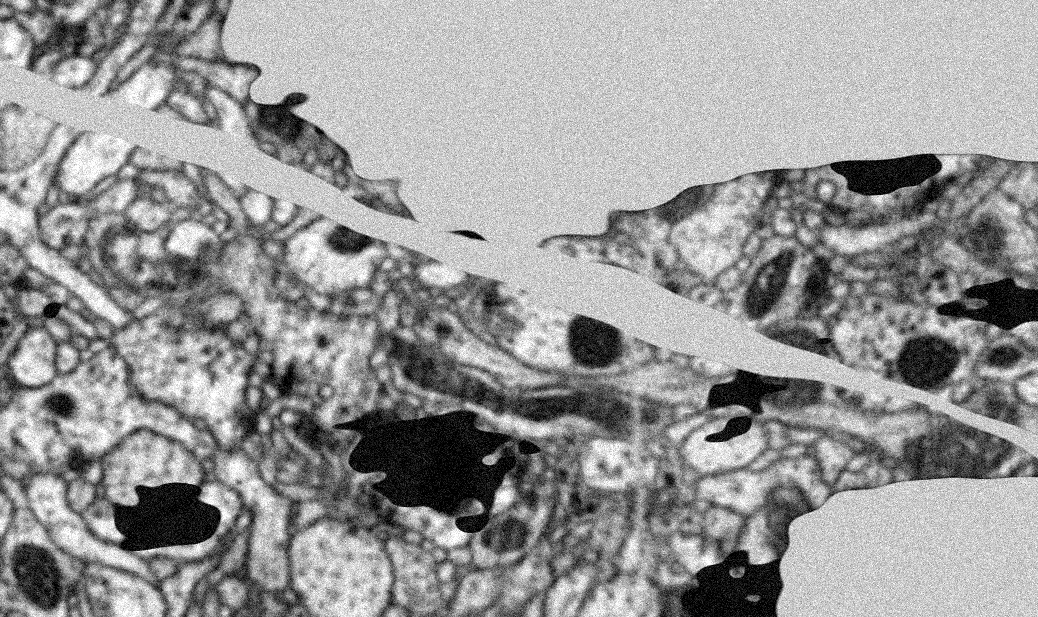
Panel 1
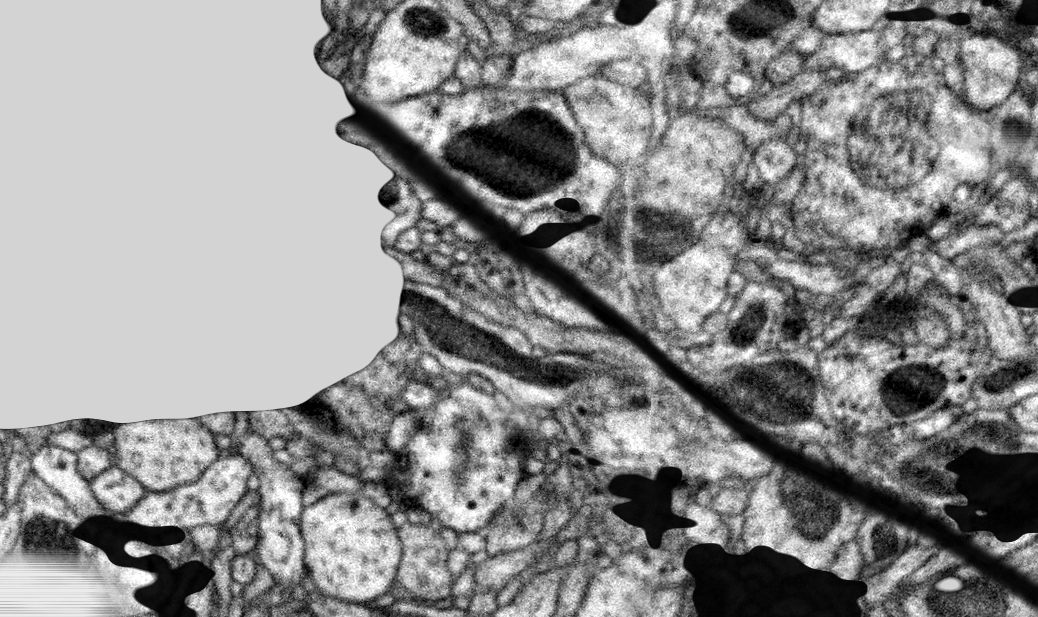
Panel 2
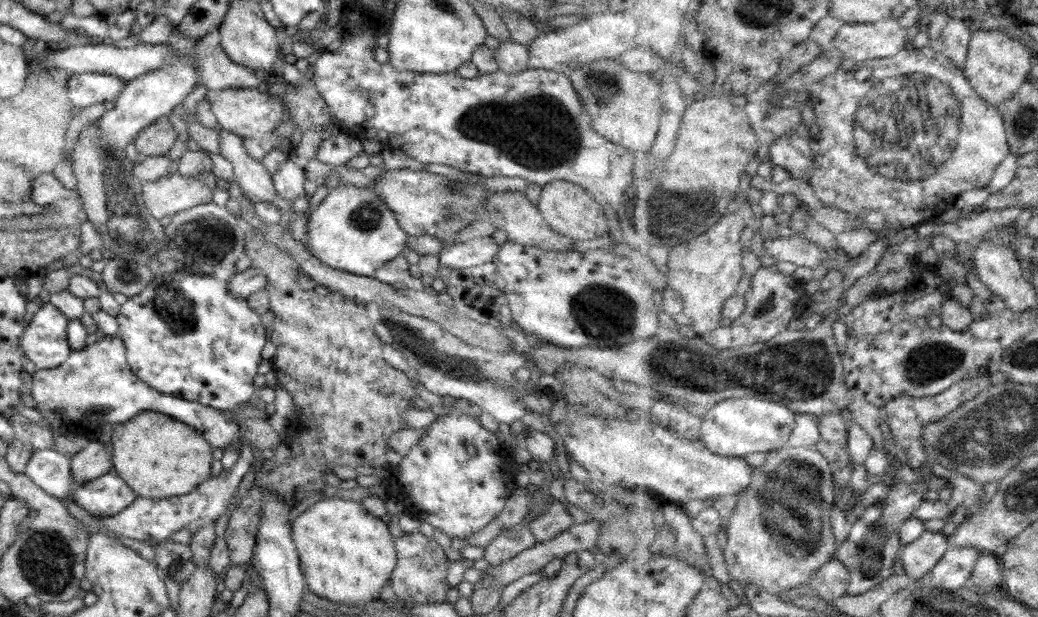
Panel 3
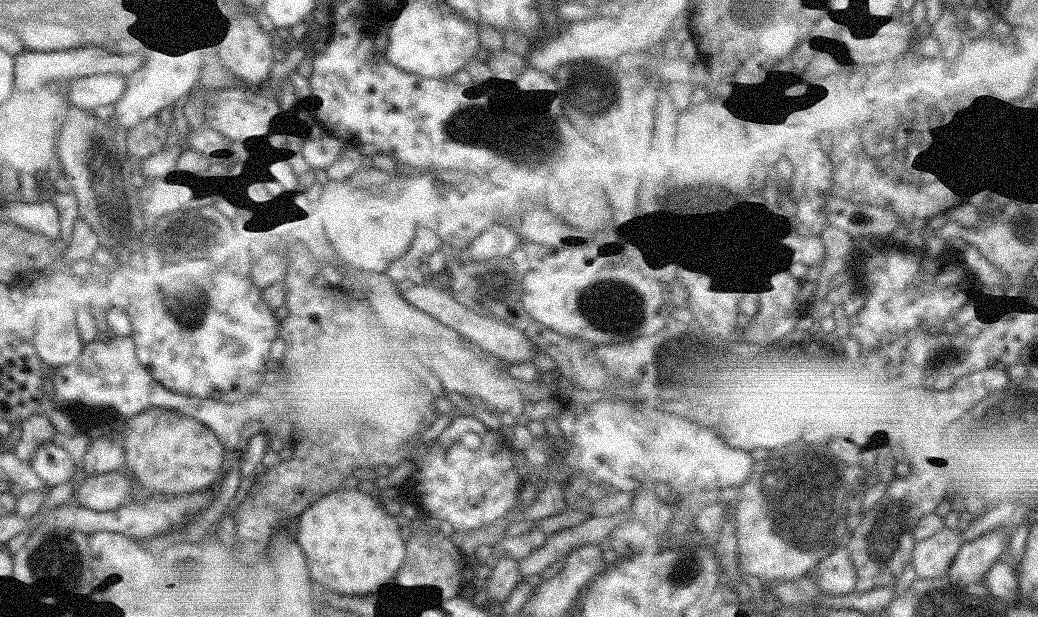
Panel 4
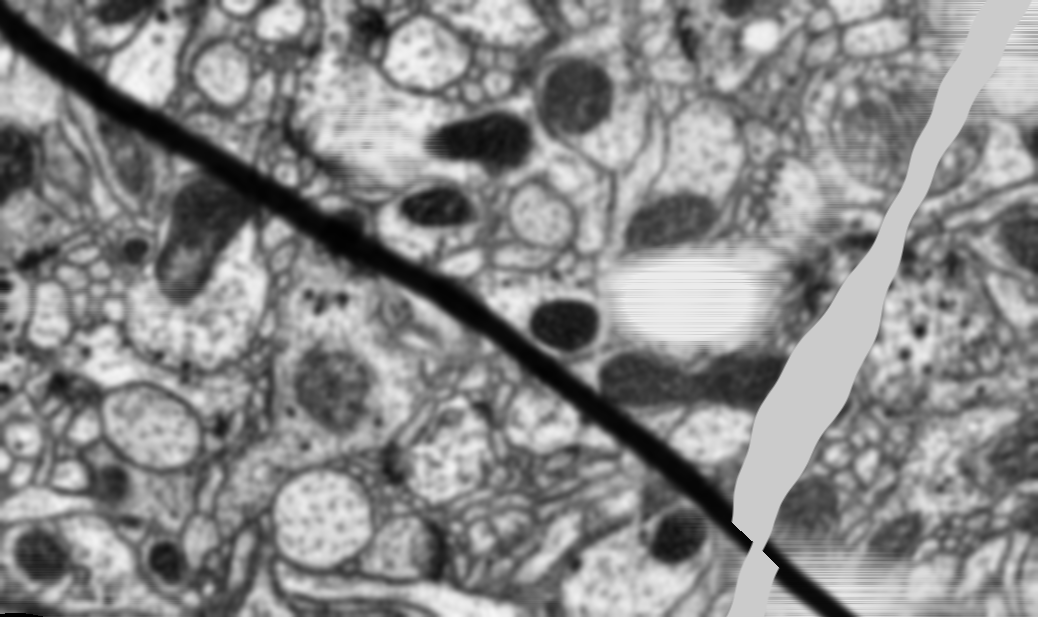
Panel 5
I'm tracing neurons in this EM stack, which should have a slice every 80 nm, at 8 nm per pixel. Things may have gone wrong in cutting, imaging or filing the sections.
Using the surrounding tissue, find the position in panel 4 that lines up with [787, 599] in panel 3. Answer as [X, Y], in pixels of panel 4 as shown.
[796, 597]

